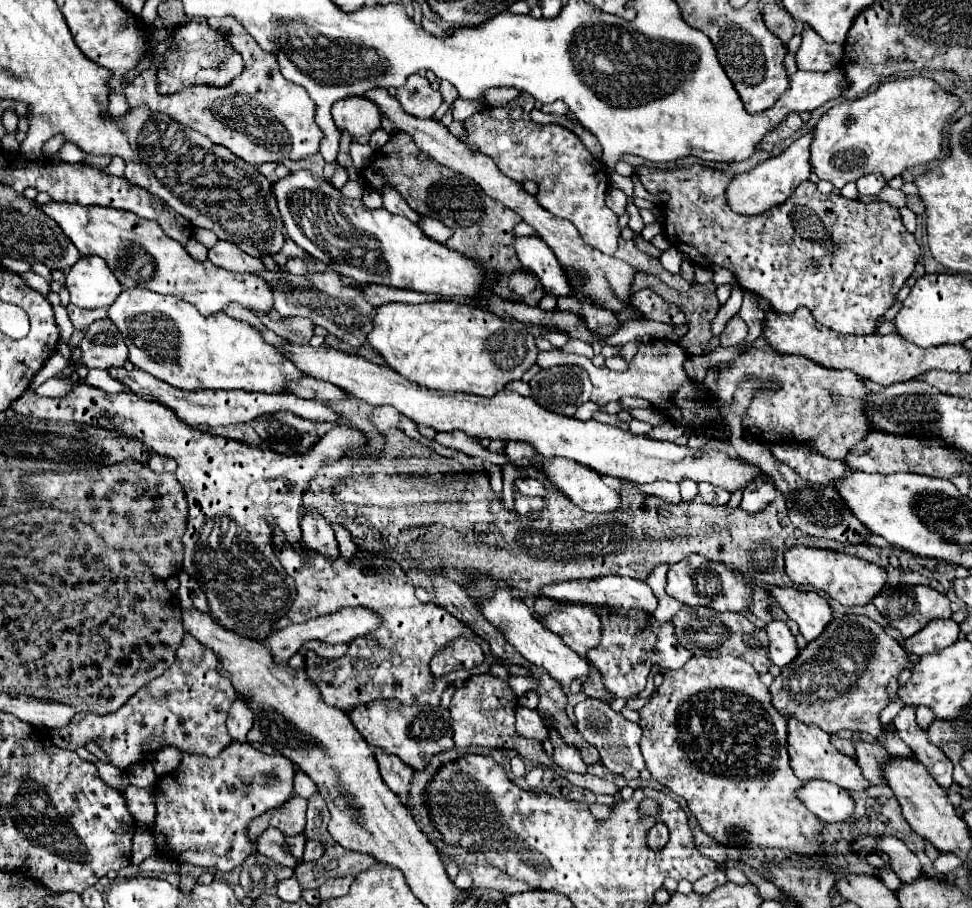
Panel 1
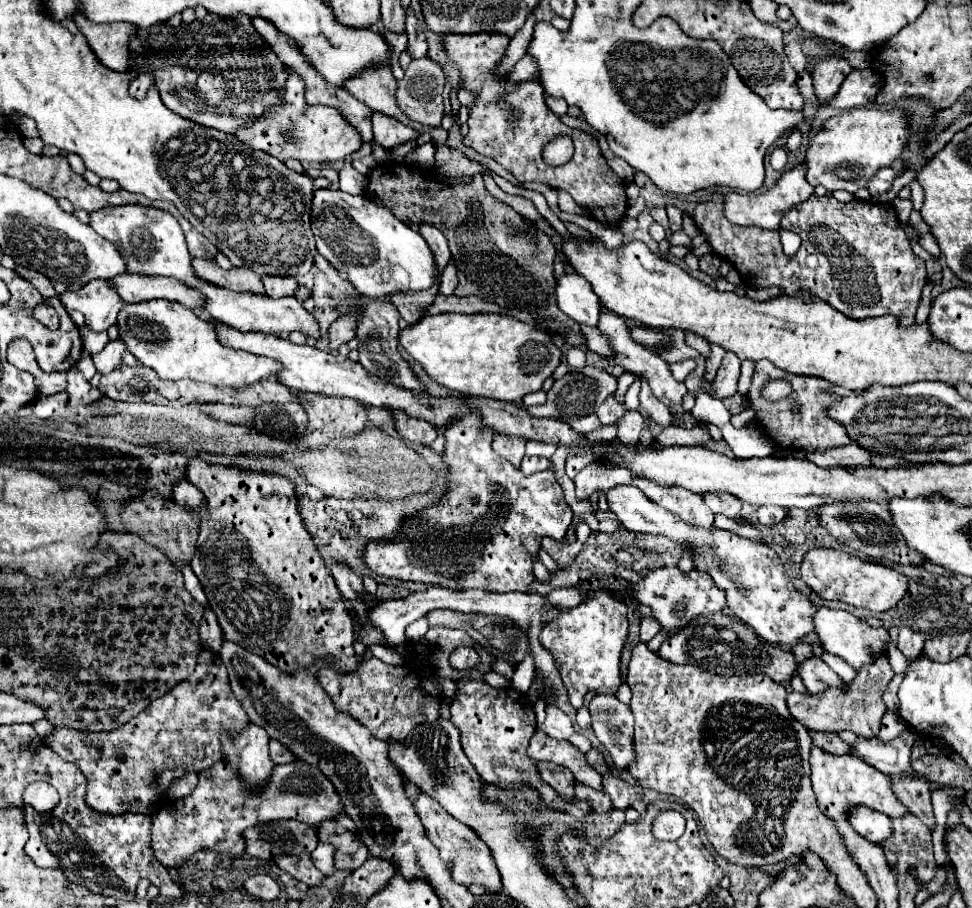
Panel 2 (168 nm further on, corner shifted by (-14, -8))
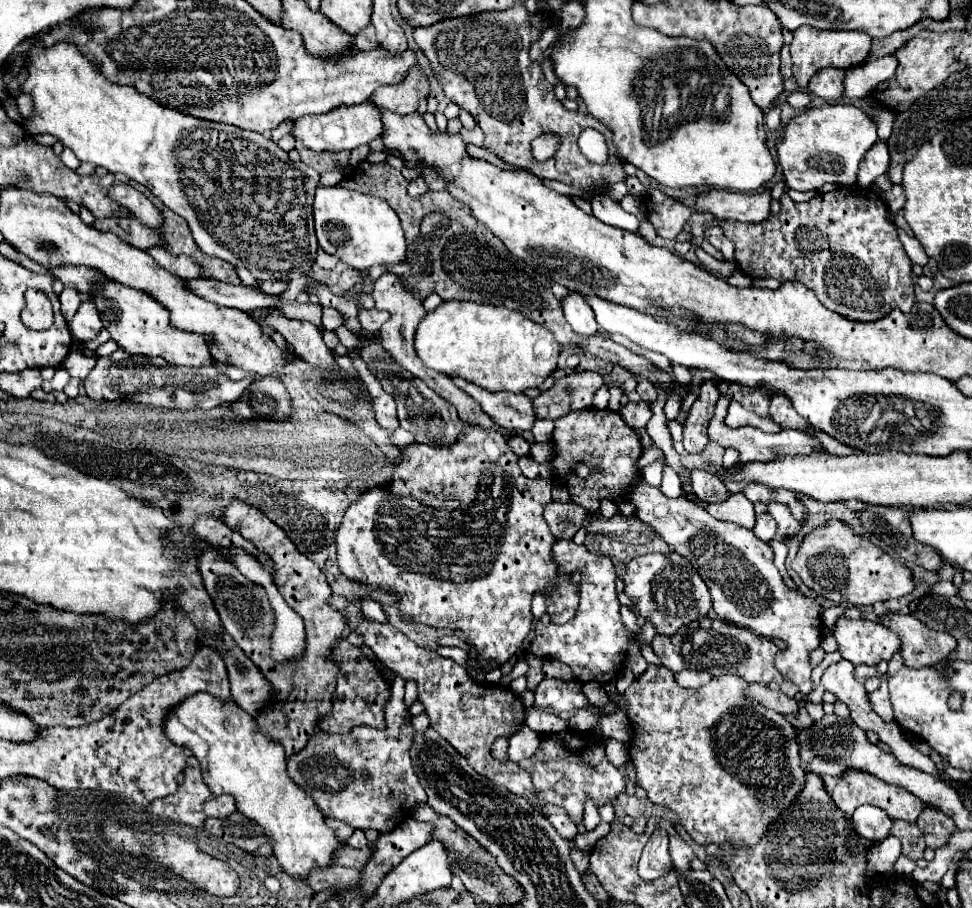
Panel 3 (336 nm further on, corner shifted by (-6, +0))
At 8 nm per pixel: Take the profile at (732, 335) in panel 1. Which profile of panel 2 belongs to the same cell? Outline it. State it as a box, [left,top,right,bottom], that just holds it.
[714,352,740,398]

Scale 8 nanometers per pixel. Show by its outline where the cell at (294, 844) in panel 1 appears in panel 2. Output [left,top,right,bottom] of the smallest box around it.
[312,842,336,876]

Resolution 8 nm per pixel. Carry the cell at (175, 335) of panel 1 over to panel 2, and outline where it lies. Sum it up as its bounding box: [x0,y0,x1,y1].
[118,300,282,388]

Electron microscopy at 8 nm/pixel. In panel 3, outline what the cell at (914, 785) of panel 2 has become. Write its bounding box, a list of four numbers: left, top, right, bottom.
[916,810,956,850]

